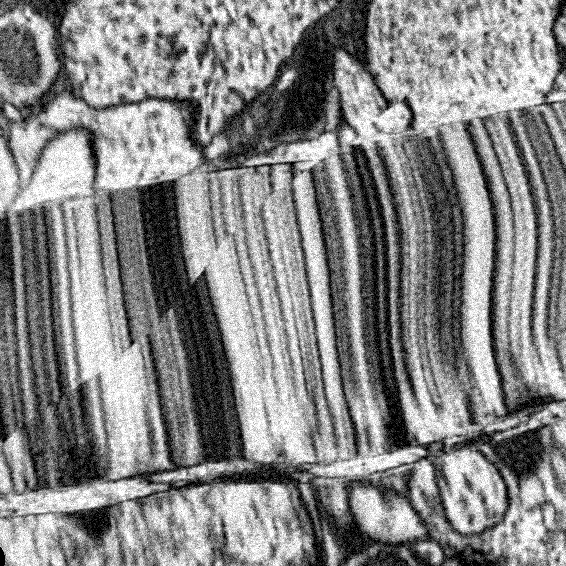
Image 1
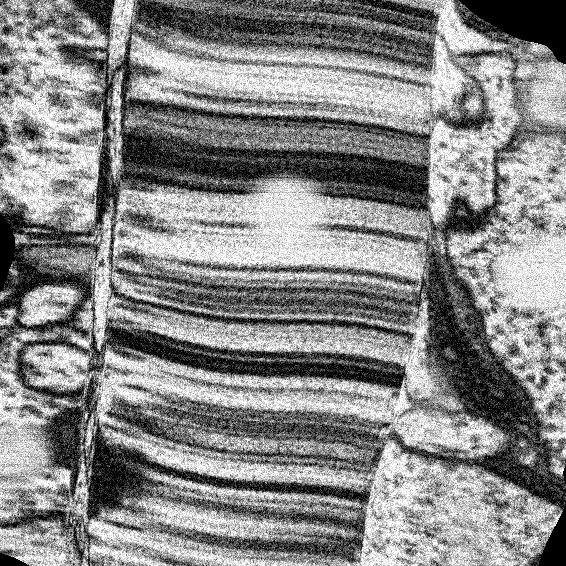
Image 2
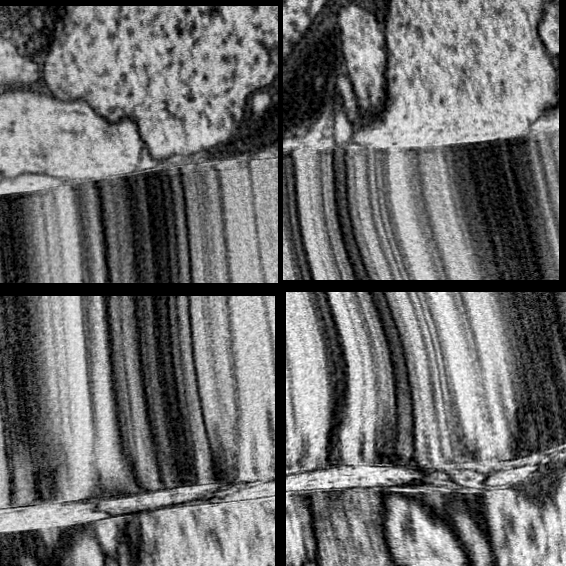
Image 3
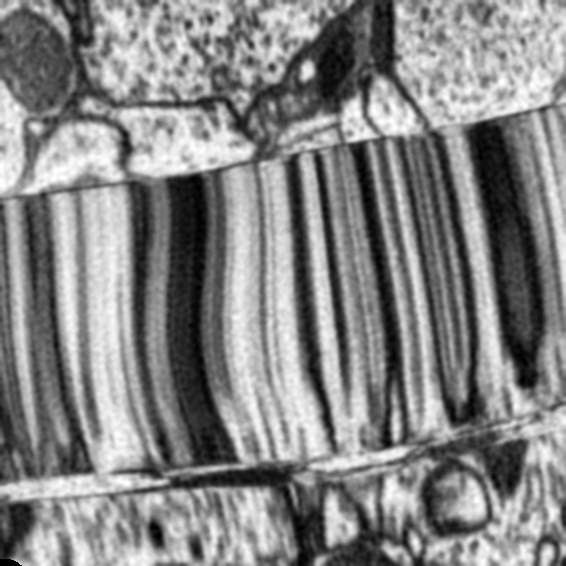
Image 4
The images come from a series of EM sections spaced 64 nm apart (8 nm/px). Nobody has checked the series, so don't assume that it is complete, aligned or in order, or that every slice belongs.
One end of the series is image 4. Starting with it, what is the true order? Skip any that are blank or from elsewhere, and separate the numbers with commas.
4, 1, 2, 3

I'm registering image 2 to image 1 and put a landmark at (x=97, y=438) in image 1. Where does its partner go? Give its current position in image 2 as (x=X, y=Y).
(x=169, y=41)

